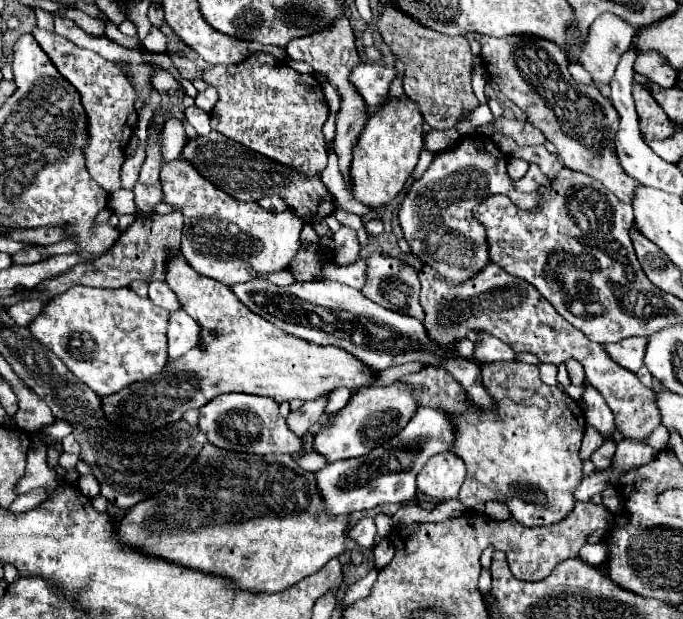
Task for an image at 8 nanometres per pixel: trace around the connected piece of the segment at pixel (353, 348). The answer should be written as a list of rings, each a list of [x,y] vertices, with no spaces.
[[[264,279],[238,283],[236,287],[232,287],[232,291],[250,311],[256,311],[256,315],[268,319],[282,331],[288,331],[316,345],[336,345],[340,349],[346,349],[376,371],[412,361],[452,371],[454,379],[462,385],[468,401],[472,401],[476,409],[496,409],[496,401],[492,399],[492,395],[488,395],[488,389],[480,381],[480,367],[474,361],[460,359],[452,353],[452,349],[444,349],[438,343],[432,343],[432,339],[428,339],[428,331],[424,331],[422,321],[400,315],[396,311],[388,311],[366,299],[362,291],[334,281],[308,281],[278,287]]]

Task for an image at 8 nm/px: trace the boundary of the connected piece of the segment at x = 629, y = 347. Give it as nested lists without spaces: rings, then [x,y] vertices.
[[[622,339],[620,343],[606,343],[604,349],[606,353],[624,369],[636,373],[644,363],[644,349],[646,349],[648,339]]]

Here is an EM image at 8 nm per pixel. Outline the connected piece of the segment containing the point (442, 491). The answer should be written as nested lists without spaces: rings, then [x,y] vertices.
[[[450,453],[434,455],[418,473],[418,489],[434,501],[456,499],[466,479],[464,461]]]

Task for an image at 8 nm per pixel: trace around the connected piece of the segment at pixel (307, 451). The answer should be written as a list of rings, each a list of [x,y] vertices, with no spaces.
[[[306,433],[306,435],[302,437],[304,443],[304,454],[302,453],[296,461],[302,469],[310,472],[316,472],[328,464],[327,460],[322,455],[312,449],[313,438],[314,437],[309,433]]]

